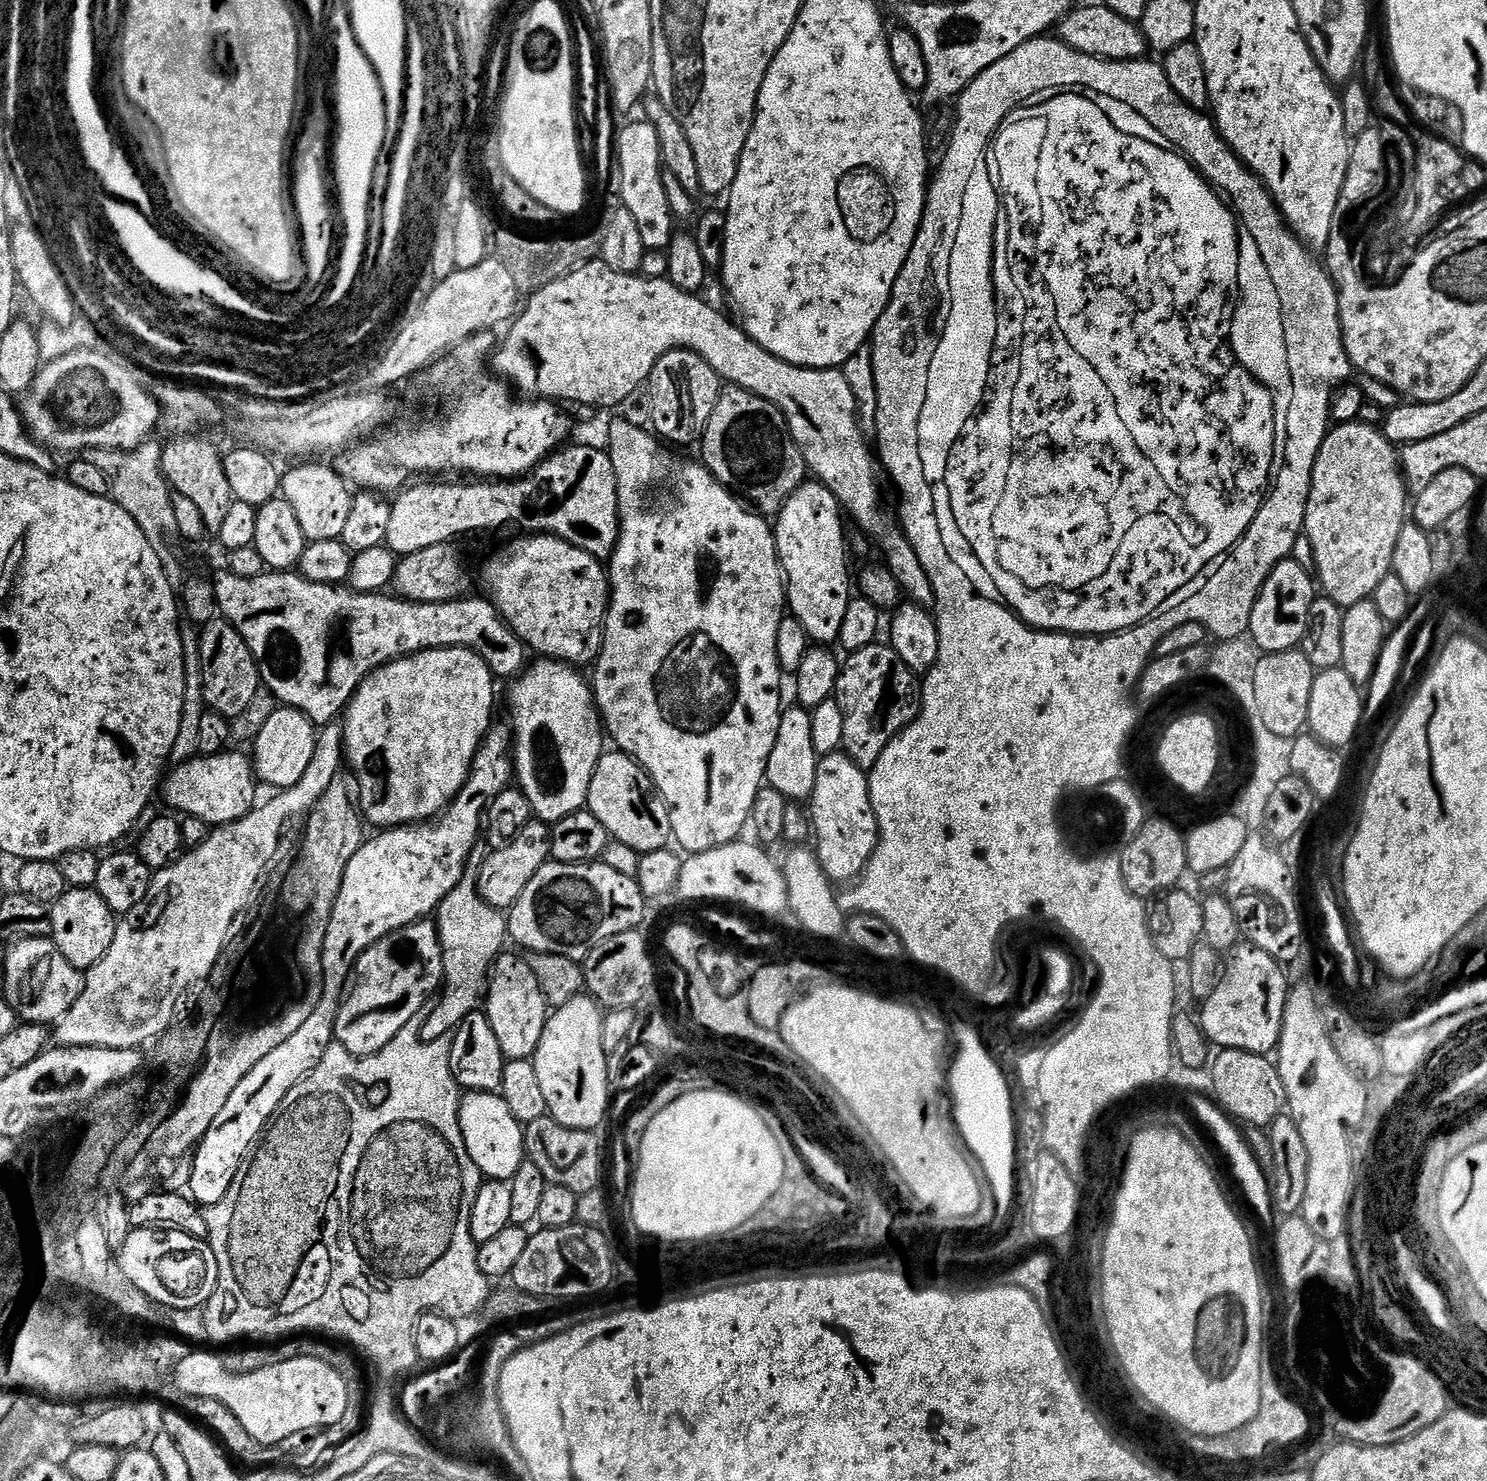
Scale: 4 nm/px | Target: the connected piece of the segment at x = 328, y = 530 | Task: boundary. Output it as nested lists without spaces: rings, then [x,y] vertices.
[[[300,462],[297,468],[285,471],[282,476],[282,497],[293,507],[295,517],[308,542],[339,540],[350,515],[354,495],[349,481],[335,467],[316,462]]]

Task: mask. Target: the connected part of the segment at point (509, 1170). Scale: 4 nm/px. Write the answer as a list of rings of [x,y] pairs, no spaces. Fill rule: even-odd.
[[[468,1092],[460,1102],[460,1125],[466,1150],[470,1150],[470,1158],[474,1158],[481,1177],[510,1182],[518,1174],[518,1166],[526,1158],[524,1125],[510,1114],[510,1106],[497,1093]]]

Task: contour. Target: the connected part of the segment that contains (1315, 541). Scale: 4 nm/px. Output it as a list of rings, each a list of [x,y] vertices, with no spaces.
[[[1364,423],[1336,424],[1322,442],[1318,462],[1314,462],[1310,502],[1306,502],[1304,519],[1303,535],[1308,536],[1310,546],[1314,546],[1315,579],[1323,595],[1345,610],[1372,598],[1379,583],[1391,573],[1394,546],[1410,512],[1410,493],[1404,487],[1397,445],[1389,442],[1377,425],[1375,428]]]

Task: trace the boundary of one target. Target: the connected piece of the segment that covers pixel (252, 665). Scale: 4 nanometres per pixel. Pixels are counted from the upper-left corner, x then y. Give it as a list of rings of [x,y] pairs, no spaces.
[[[217,618],[199,629],[202,682],[204,683],[204,700],[207,707],[220,716],[235,718],[240,716],[262,688],[260,668],[250,646],[238,634],[233,624],[223,618]]]

